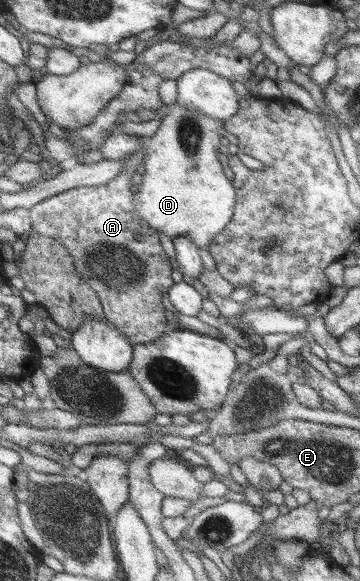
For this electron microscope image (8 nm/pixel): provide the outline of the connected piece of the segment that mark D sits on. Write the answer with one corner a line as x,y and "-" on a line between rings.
174,103
170,106
168,114
164,119
162,119
162,123
158,127
156,133
148,138
145,137
145,155
143,158
143,165
146,169
144,174
142,174
142,183
139,184
139,190
137,193
134,193
133,196
133,209
136,211
137,216
141,218
150,228
158,232
162,232
162,234
166,234
166,236
170,236
170,238
174,239
177,236
185,236
188,240
191,240
198,248
202,248
202,250
209,250
209,244
216,238
216,235
229,223
231,216
233,215
233,208
236,204
236,189
233,185
233,182
230,182
228,178
224,175
224,159
219,154
220,138
225,136
225,127
224,122
220,120
214,120
209,116
204,116
197,112
197,110
184,110
179,104

